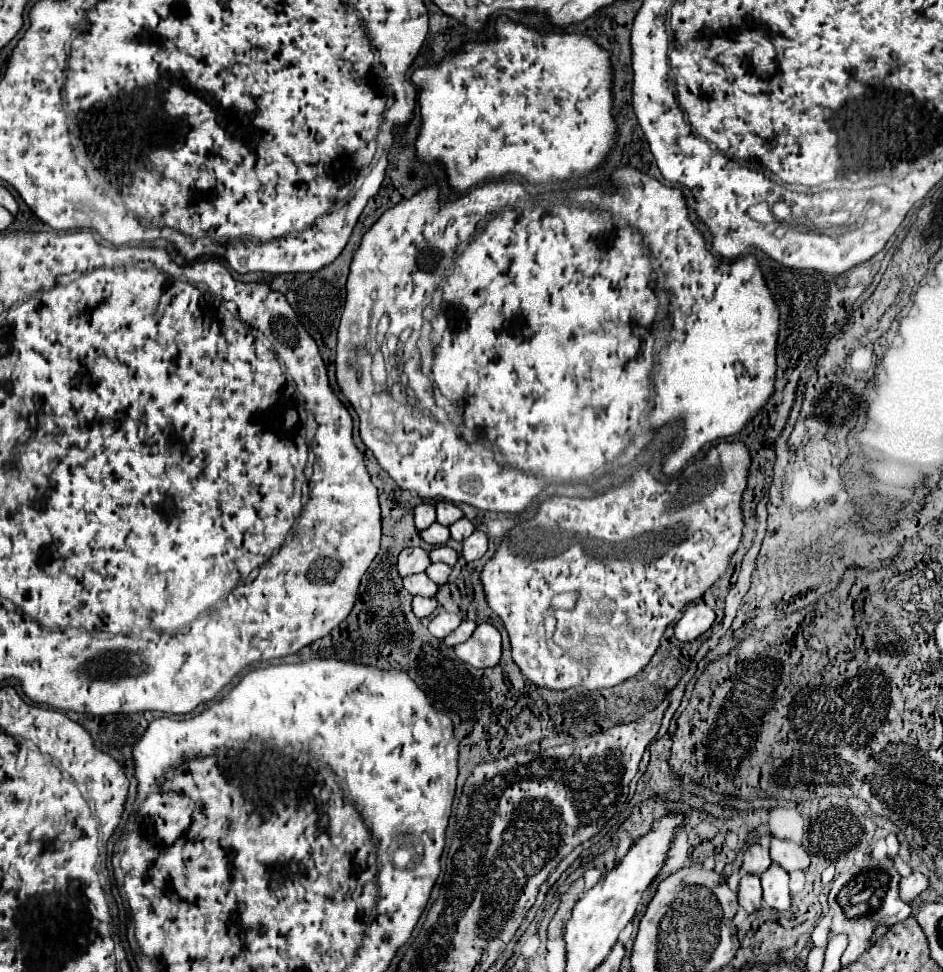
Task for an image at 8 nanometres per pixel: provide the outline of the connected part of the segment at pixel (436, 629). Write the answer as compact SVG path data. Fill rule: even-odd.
M440 613L432 619L432 623L428 625L430 633L436 637L436 639L444 639L446 635L450 635L458 625L462 623L462 619L456 615L456 613Z

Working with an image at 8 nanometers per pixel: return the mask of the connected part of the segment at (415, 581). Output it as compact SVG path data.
M426 573L420 575L412 575L408 579L404 579L404 587L408 593L412 595L420 595L420 597L434 597L438 593L438 585L432 583L432 579L428 579Z

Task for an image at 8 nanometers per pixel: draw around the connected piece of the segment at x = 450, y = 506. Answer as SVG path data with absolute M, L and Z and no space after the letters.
M442 501L442 503L438 503L436 505L436 513L438 513L438 523L440 525L446 525L446 527L450 527L452 523L456 523L458 519L462 519L464 517L464 513L454 505L454 503L448 503L448 501Z

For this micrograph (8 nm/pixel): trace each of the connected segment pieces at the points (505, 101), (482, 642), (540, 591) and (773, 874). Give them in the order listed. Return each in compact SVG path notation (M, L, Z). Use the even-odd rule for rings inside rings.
M506 17L496 21L496 31L496 41L468 43L458 55L446 57L440 65L414 71L412 81L422 87L418 159L444 163L448 183L456 191L466 191L480 181L506 173L518 173L532 183L548 183L594 171L616 145L616 123L610 113L610 53L600 49L590 37L554 29L532 29L516 25Z
M482 623L474 631L474 635L454 647L456 655L472 665L472 667L496 667L502 655L502 643L500 643L500 633L496 627Z
M720 443L720 445L712 447L704 459L690 463L678 475L678 479L660 483L648 473L648 469L638 469L626 483L622 483L616 489L610 489L608 495L598 495L592 499L552 497L540 505L538 515L532 521L516 525L502 539L500 549L494 553L494 557L484 565L482 585L484 585L486 601L488 601L490 609L502 619L502 623L510 635L512 659L522 669L522 673L532 683L546 687L546 689L584 687L590 691L596 691L602 687L614 687L614 685L638 675L648 665L654 651L658 649L660 637L664 635L664 629L668 627L668 623L678 621L682 615L682 609L688 603L692 603L694 599L698 599L706 589L710 589L718 581L718 577L726 571L728 559L736 551L736 547L740 543L740 535L742 535L744 523L742 523L742 513L740 513L740 499L742 499L742 491L746 489L748 467L750 467L750 455L742 443Z
M772 863L762 875L762 891L768 907L776 911L784 911L790 907L790 891L788 891L788 871L780 865Z

